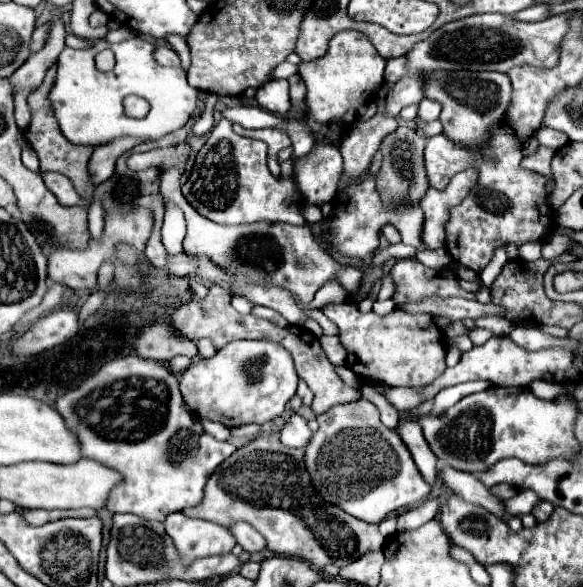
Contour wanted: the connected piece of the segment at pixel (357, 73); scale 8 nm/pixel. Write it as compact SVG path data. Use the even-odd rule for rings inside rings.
M344 31L332 37L330 49L324 57L312 63L300 63L298 75L306 85L306 127L314 137L314 147L308 155L292 159L294 177L298 189L307 203L321 206L334 199L338 189L338 177L342 173L342 155L338 141L342 139L346 125L354 121L354 105L370 101L376 89L384 81L386 59L376 53L370 41L358 31ZM350 113L350 121L344 117ZM346 121L346 123L344 123Z

